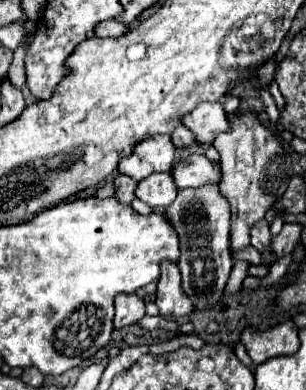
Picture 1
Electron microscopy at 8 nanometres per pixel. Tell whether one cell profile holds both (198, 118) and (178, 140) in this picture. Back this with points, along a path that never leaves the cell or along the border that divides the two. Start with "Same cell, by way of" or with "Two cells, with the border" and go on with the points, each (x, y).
Two cells, with the border (182, 125), (186, 126), (186, 128), (190, 130), (192, 134), (194, 134), (196, 146)

